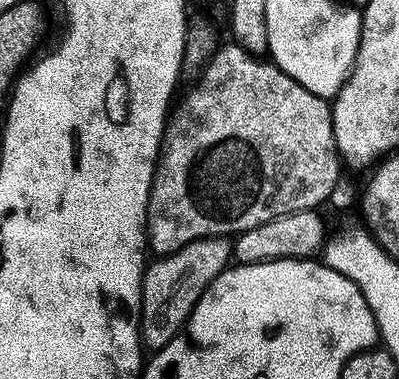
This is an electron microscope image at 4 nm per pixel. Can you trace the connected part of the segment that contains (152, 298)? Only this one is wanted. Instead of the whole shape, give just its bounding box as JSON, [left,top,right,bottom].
[140,238,234,352]

